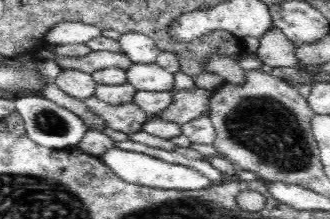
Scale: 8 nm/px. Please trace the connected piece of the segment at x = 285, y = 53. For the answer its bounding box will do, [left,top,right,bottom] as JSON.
[256,24,314,77]

